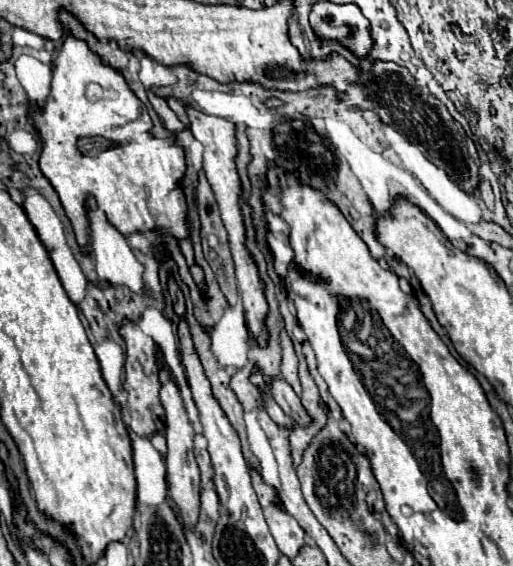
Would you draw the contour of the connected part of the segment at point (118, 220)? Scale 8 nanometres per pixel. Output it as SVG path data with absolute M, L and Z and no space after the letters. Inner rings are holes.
M66 37L58 57L56 57L56 69L52 75L52 91L48 95L48 101L42 109L36 109L32 113L32 121L44 141L42 147L42 155L40 155L40 169L42 173L50 179L50 183L54 185L54 189L60 195L60 201L64 205L64 211L74 227L76 233L76 241L80 243L80 247L88 245L88 219L86 219L86 197L94 195L98 201L98 207L106 213L108 221L122 233L122 235L130 235L136 231L152 231L154 227L166 229L168 233L172 233L178 241L180 241L180 249L190 265L192 277L198 285L204 283L204 273L198 265L194 265L194 253L192 253L192 243L190 243L190 233L188 233L188 225L186 225L186 203L182 197L182 191L178 187L184 171L186 171L186 161L184 161L184 149L174 145L174 139L154 139L148 131L152 127L152 121L144 117L146 107L142 105L142 101L128 89L128 83L124 81L124 77L120 77L120 73L116 73L114 69L108 69L108 65L100 65L100 59L96 57L96 53L92 53L88 49L88 45L84 41L78 41L74 37ZM90 83L96 83L104 89L102 99L90 101L86 97L86 87ZM80 137L108 137L114 147L110 151L116 151L112 155L102 153L98 157L90 157L90 155L82 155L76 149L76 141Z

